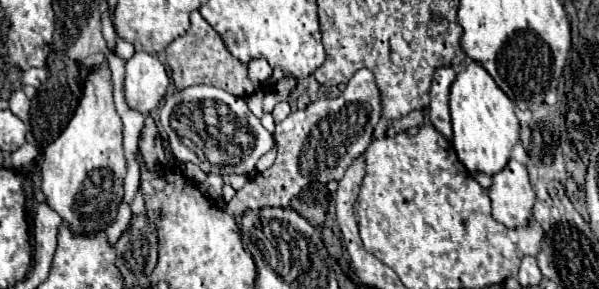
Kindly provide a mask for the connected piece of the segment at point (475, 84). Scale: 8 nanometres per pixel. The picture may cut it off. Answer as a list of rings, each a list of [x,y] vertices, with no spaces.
[[[468,62],[466,70],[458,72],[450,88],[450,114],[452,114],[452,146],[458,160],[476,174],[498,174],[510,160],[512,148],[520,142],[520,124],[516,118],[516,106],[496,86],[478,62]]]

